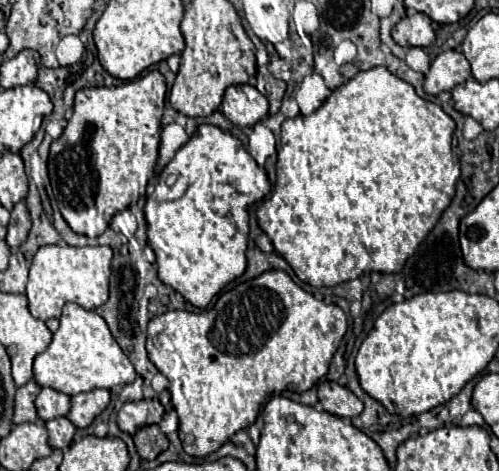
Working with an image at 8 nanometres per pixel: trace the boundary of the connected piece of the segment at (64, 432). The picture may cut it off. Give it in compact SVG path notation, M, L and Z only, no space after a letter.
M68 418L48 420L46 428L48 428L48 434L50 434L50 446L60 448L60 450L70 446L70 442L74 438L74 432L76 432L76 426Z

